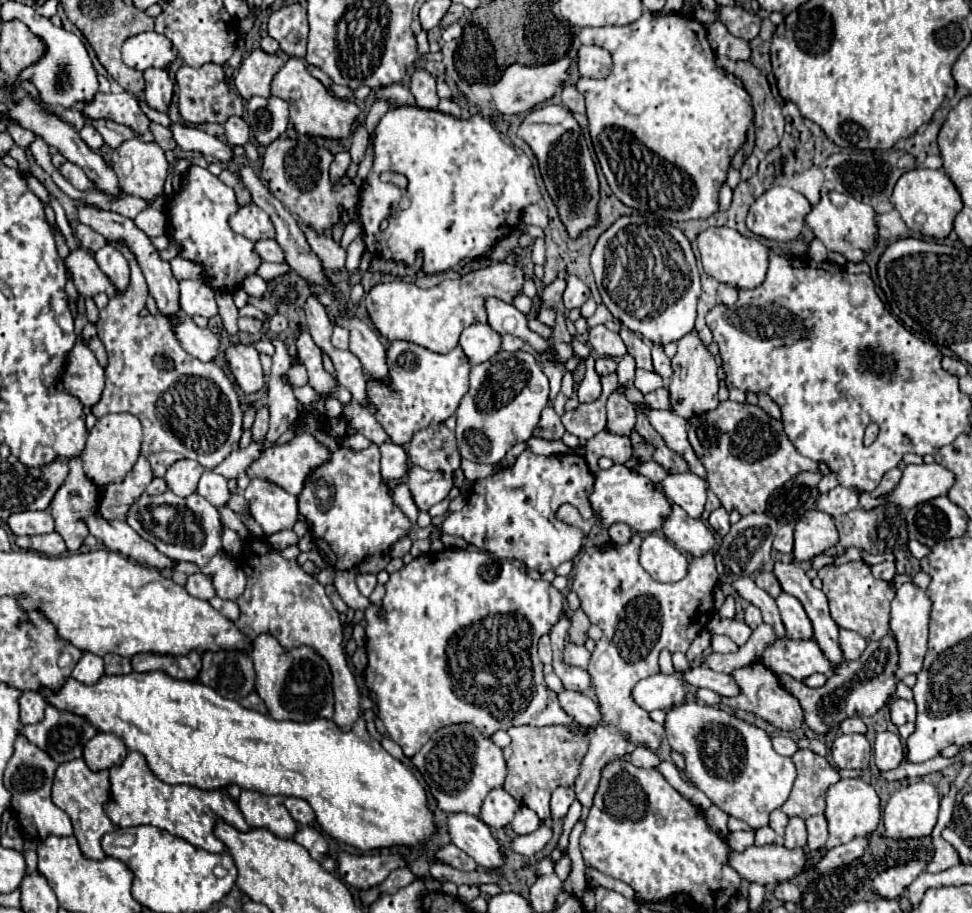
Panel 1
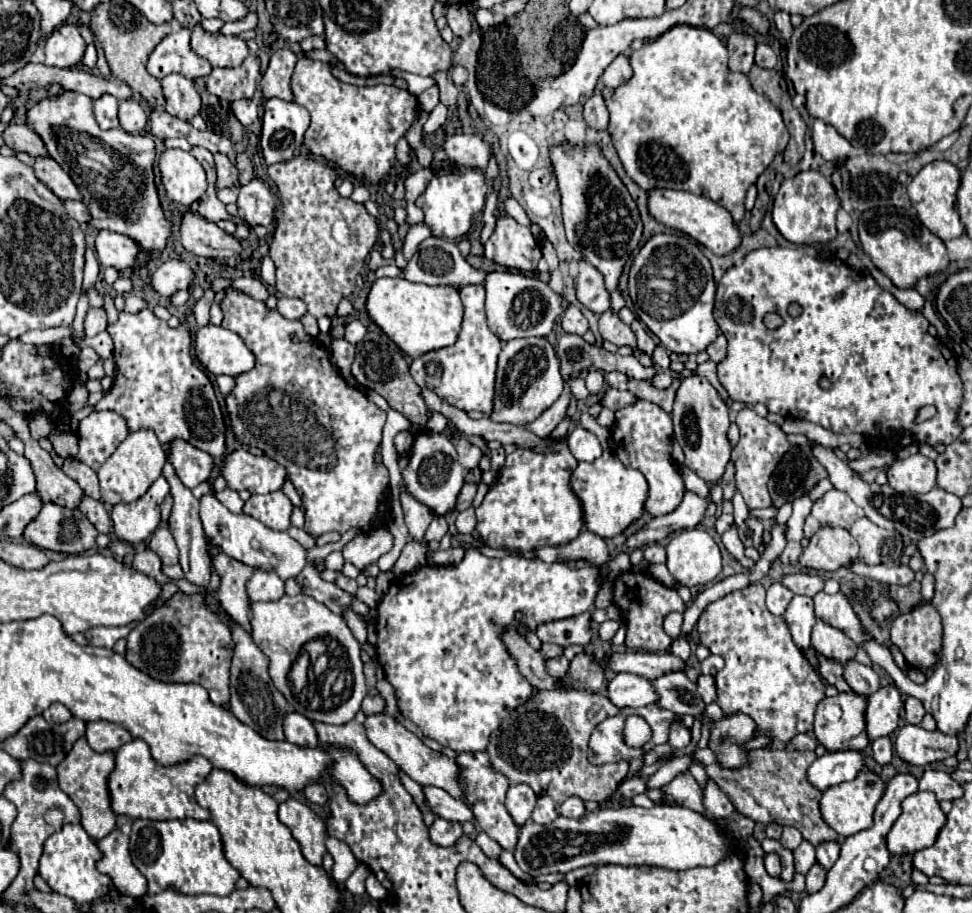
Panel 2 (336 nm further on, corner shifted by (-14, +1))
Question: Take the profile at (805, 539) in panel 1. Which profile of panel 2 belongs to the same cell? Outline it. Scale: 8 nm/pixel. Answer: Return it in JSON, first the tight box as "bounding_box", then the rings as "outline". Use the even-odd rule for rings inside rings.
{"bounding_box":[800,526,858,570],"outline":[[[822,526],[804,548],[800,564],[812,570],[838,570],[858,556],[858,542],[846,528]]]}

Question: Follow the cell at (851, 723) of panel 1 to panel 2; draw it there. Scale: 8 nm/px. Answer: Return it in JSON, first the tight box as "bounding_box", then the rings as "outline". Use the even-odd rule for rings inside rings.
{"bounding_box":[870,736,892,764],"outline":[[[886,736],[878,738],[870,746],[872,746],[872,756],[878,764],[890,764],[890,760],[892,760],[892,742],[890,742],[890,738],[886,738]]]}

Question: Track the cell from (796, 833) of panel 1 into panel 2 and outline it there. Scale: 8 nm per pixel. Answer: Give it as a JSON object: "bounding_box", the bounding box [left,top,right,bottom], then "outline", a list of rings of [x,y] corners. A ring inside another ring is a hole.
{"bounding_box":[794,842,816,874],"outline":[[[802,842],[802,844],[794,850],[794,860],[796,860],[796,872],[808,874],[808,870],[816,864],[814,846],[812,846],[810,842]]]}

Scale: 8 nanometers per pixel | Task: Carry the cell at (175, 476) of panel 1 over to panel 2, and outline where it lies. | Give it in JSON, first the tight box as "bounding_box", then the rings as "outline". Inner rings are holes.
{"bounding_box":[166,438,212,488],"outline":[[[180,438],[168,444],[166,460],[174,466],[176,476],[186,488],[194,488],[200,482],[206,482],[212,472],[212,456]]]}

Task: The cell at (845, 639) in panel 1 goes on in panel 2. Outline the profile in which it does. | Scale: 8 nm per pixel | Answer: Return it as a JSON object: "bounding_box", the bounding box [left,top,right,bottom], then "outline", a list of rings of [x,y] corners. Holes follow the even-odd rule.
{"bounding_box":[812,592,872,666],"outline":[[[820,592],[820,594],[816,594],[812,598],[812,602],[814,602],[814,614],[816,614],[816,618],[824,620],[826,624],[830,624],[830,626],[842,630],[846,636],[850,636],[858,644],[856,660],[860,664],[864,664],[864,666],[872,666],[872,660],[868,658],[868,654],[860,646],[868,638],[862,634],[862,624],[858,620],[852,604],[848,602],[848,598],[842,592],[838,592],[834,596]]]}

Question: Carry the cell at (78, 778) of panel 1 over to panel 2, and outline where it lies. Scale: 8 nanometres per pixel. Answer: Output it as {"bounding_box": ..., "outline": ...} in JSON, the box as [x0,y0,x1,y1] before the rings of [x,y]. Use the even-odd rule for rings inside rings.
{"bounding_box":[56,738,116,840],"outline":[[[78,738],[66,758],[56,766],[60,788],[72,798],[72,802],[80,808],[82,826],[94,838],[100,840],[108,836],[116,826],[116,814],[110,808],[110,792],[108,792],[108,776],[114,770],[114,752],[94,752],[86,738]]]}

